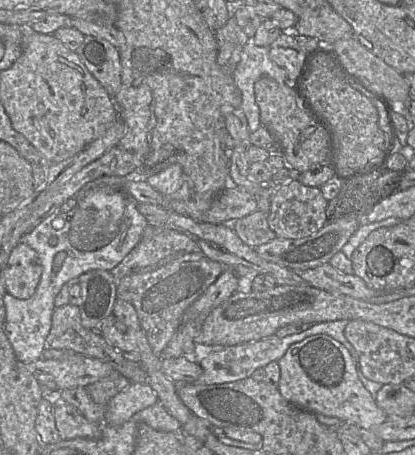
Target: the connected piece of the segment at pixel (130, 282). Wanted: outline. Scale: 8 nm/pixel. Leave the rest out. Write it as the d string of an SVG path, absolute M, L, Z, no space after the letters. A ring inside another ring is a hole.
M200 251L177 255L154 271L132 273L121 278L117 299L134 306L152 350L161 355L176 334L187 308L217 280L223 268L222 264L207 258Z

